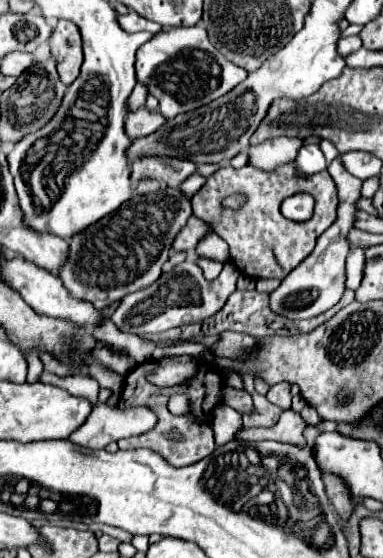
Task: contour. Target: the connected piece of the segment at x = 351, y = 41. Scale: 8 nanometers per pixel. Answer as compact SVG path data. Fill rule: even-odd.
M346 36L346 38L340 38L340 42L338 42L338 54L340 54L340 56L346 56L346 54L358 50L360 46L362 46L362 40L360 40L358 36Z

